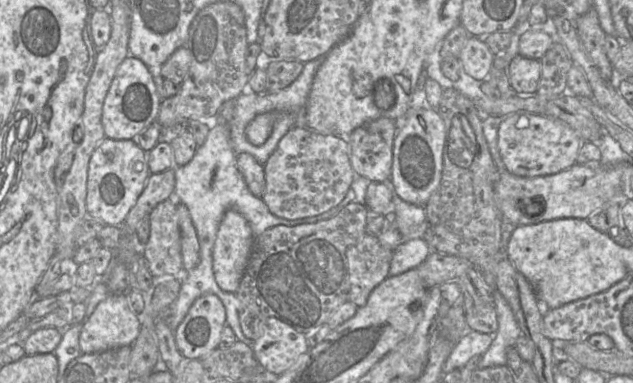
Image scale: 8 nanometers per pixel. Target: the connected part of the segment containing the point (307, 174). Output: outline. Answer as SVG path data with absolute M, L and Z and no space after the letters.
M293 127L279 141L273 154L264 164L265 192L262 200L276 217L296 220L324 213L337 206L345 198L354 176L346 138L325 135L306 127Z

